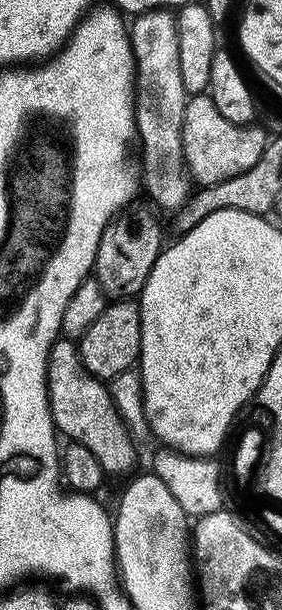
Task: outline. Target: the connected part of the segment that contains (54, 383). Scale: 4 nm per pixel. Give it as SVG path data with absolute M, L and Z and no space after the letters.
M60 338L55 341L50 349L48 368L47 392L55 429L63 437L71 436L68 438L73 443L87 447L95 455L103 471L111 477L122 476L125 472L132 471L140 452L130 434L130 429L122 420L110 395L109 387L87 372L76 374L78 348L71 339Z

